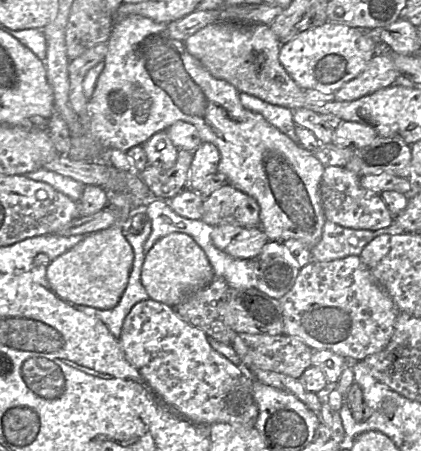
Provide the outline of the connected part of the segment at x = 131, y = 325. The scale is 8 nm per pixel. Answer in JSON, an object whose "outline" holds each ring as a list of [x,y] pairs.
{"outline":[[[152,298],[142,300],[136,303],[124,319],[119,342],[124,352],[127,361],[134,366],[148,385],[154,390],[158,397],[174,412],[181,417],[186,418],[192,422],[201,424],[214,424],[214,423],[229,423],[240,425],[244,427],[255,427],[259,414],[257,403],[253,398],[253,384],[256,380],[251,371],[244,365],[235,365],[229,361],[222,354],[217,352],[210,344],[209,338],[206,333],[190,323],[184,321],[175,311],[175,309],[165,303],[156,301]]]}

